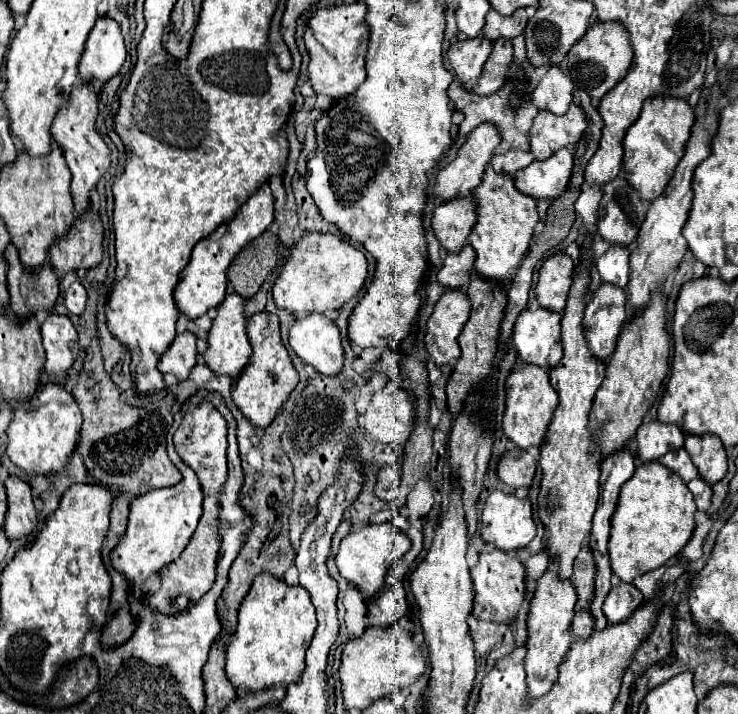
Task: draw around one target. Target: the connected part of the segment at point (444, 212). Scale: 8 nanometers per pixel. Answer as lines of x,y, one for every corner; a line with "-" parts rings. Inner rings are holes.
468,193
460,199
450,199
438,205
432,217
432,229
442,247
450,253
460,251
468,241
476,217
476,199
474,193

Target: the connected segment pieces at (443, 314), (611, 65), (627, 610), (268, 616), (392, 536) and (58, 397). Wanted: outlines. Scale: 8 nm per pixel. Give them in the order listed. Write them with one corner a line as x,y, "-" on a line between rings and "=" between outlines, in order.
448,289
436,303
428,321
426,351
436,365
452,363
460,357
458,335
470,317
470,303
464,291
=
596,21
568,53
568,71
578,89
586,91
590,97
600,99
610,87
614,87
614,83
618,83
618,79
622,79
622,75
626,75
632,57
634,49
630,43
630,33
622,27
622,23
=
620,583
612,587
604,601
604,615
610,623
626,621
640,605
644,603
644,595
632,583
=
258,575
258,579
254,579
250,593
246,595
246,599
242,601
242,607
238,611
238,627
236,627
236,635
230,643
230,647
226,649
226,675
230,679
230,683
234,685
234,689
242,695
242,693
256,693
256,691
264,691
270,689
274,685
292,685
298,683
304,671
304,655
306,649
312,641
316,629
316,611
314,605
310,603
308,591
304,591
304,587
290,587
280,579
274,579
272,575
=
392,523
368,525
362,531
350,533
348,537
342,539
340,551
336,555
336,567
338,567
340,575
348,581
348,585
362,591
366,595
366,599
372,599
374,593
378,593
384,587
390,565
396,559
404,557
406,551
410,551
410,547
412,547
412,543
406,537
406,533
400,531
398,527
394,527
=
42,385
34,399
22,403
14,411
14,419
8,427
6,455
10,461
26,471
28,475
52,475
66,469
78,443
78,433
82,427
82,415
74,397
58,385

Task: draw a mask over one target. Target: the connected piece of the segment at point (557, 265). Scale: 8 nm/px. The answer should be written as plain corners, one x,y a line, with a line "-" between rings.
560,251
550,255
540,269
538,283
534,289
540,307
560,313
566,307
572,275
574,275
574,261
566,253

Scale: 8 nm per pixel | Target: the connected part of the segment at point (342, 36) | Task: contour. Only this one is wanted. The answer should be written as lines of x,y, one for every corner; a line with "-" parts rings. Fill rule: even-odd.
364,1
316,9
312,13
308,27
306,27
304,41
310,53
310,65
308,65
310,83
318,95
344,99
346,95
352,95
356,87
362,83
366,75
364,55
368,47
366,13
368,13
368,7

